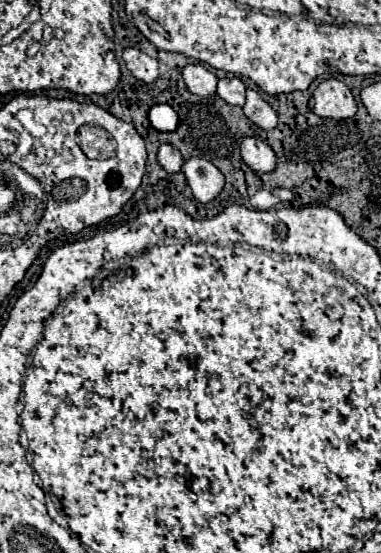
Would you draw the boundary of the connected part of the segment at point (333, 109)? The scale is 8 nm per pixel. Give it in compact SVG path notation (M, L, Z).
M322 80L314 90L312 112L322 118L352 118L356 114L356 100L348 86L340 80Z

